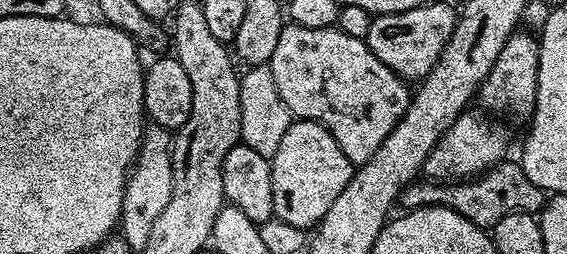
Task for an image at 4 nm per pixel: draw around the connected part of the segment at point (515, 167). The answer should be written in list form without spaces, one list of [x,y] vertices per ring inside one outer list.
[[[505,159],[471,179],[455,183],[417,179],[411,185],[405,185],[398,198],[405,210],[421,209],[423,205],[445,205],[447,209],[458,211],[466,219],[470,219],[470,223],[485,231],[491,230],[508,213],[539,214],[545,200],[545,190],[530,183],[530,179],[526,179],[526,171],[522,171],[520,164],[512,159]]]

